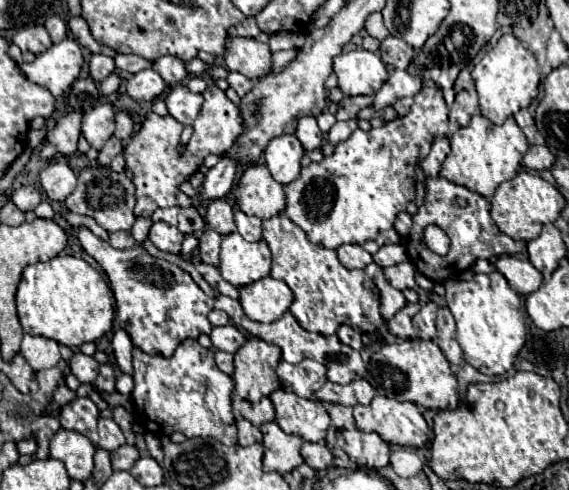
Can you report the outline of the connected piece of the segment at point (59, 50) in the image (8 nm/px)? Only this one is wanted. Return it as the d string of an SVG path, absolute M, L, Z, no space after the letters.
M64 39L38 55L32 63L22 63L20 69L32 83L46 87L54 97L60 97L76 81L82 63L80 45L74 39Z

